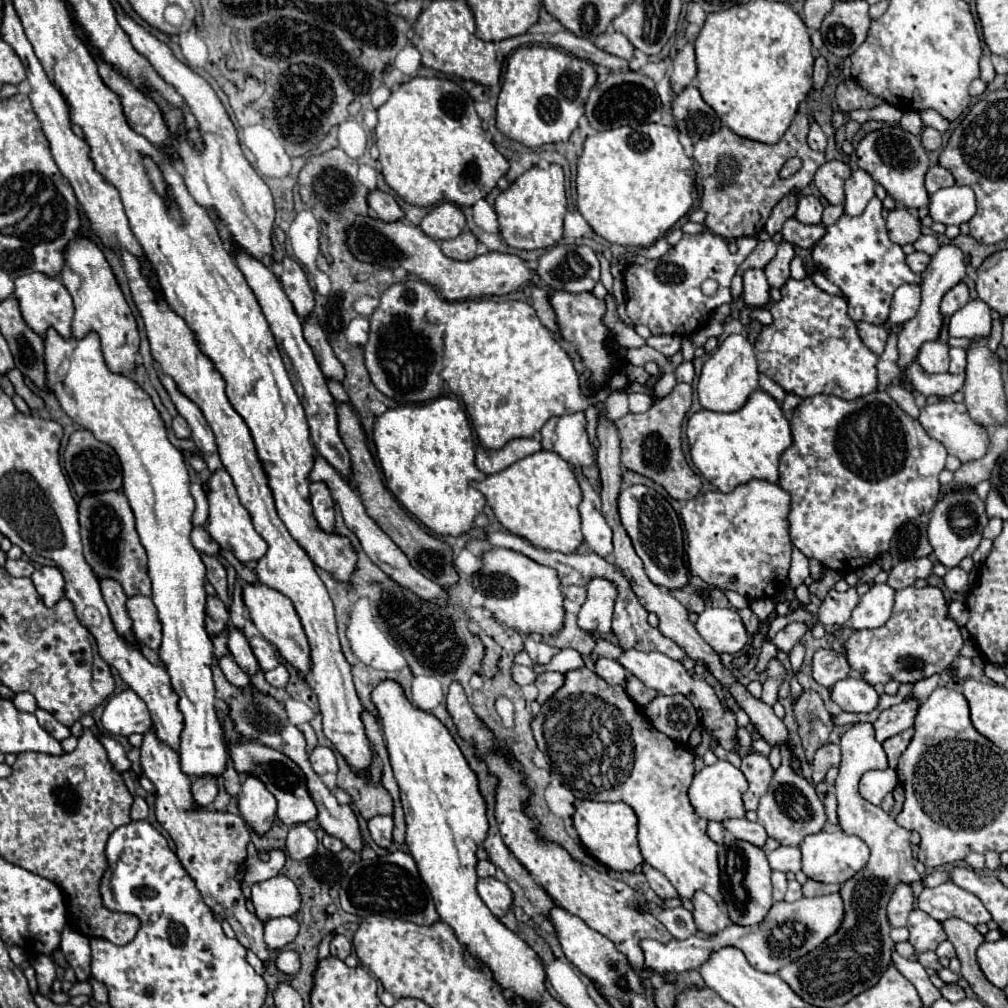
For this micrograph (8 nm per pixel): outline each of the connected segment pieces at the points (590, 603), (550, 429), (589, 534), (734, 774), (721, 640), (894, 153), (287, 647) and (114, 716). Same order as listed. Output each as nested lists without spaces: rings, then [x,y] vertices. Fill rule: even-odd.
[[[592,579],[586,589],[588,599],[580,609],[578,627],[588,635],[610,635],[616,587],[606,579]]]
[[[582,411],[552,417],[542,427],[542,449],[558,453],[574,469],[584,469],[596,463],[594,447],[586,433],[586,417]]]
[[[578,475],[584,499],[580,503],[580,515],[582,515],[582,535],[584,541],[592,547],[594,553],[602,557],[610,557],[614,553],[612,547],[612,529],[608,527],[604,515],[602,515],[602,499],[600,495],[590,487],[584,475]]]
[[[718,761],[694,775],[688,795],[698,815],[710,821],[726,821],[726,819],[740,819],[746,815],[746,809],[742,807],[742,793],[746,791],[746,787],[748,787],[746,777],[738,767],[734,767],[728,761]]]
[[[706,605],[694,627],[716,653],[738,653],[748,643],[746,627],[734,609]]]
[[[884,125],[882,129],[868,133],[860,141],[856,155],[858,155],[858,167],[870,173],[872,179],[878,181],[888,191],[888,195],[892,195],[898,203],[914,209],[928,205],[930,197],[924,187],[924,175],[928,171],[928,155],[918,135],[904,131],[900,125]]]
[[[244,583],[244,605],[250,611],[250,619],[256,625],[256,629],[278,649],[278,653],[298,669],[302,677],[306,677],[310,669],[310,649],[308,649],[308,639],[302,631],[302,623],[294,611],[294,605],[286,595],[262,585],[262,583]]]
[[[128,689],[108,701],[102,713],[102,725],[110,735],[132,735],[150,731],[150,727],[154,727],[154,719],[150,719],[146,703]]]

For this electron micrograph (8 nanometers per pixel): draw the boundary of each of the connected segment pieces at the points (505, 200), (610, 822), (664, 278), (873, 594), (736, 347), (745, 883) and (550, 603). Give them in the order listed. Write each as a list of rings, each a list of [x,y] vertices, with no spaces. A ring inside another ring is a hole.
[[[550,165],[548,169],[532,167],[520,175],[510,189],[502,191],[494,203],[500,223],[500,235],[510,247],[516,249],[548,249],[562,241],[564,237],[564,215],[566,215],[566,189],[564,173],[560,165]]]
[[[580,801],[576,815],[572,817],[574,829],[582,843],[592,851],[592,855],[612,871],[634,871],[644,863],[642,851],[638,847],[638,817],[626,803],[598,803]]]
[[[704,231],[700,235],[684,235],[680,243],[660,259],[646,261],[644,265],[628,265],[624,273],[626,315],[634,325],[642,323],[650,327],[652,335],[692,335],[696,329],[708,323],[710,313],[716,307],[732,303],[730,281],[740,263],[752,253],[756,243],[756,237],[740,237],[738,251],[730,253],[726,241],[720,235]],[[708,277],[716,279],[720,285],[714,297],[704,297],[700,291],[702,281]]]
[[[886,583],[870,587],[870,591],[860,599],[858,607],[852,611],[852,629],[876,629],[890,619],[894,609],[894,589]]]
[[[730,335],[724,343],[720,343],[718,351],[710,355],[704,363],[700,381],[698,381],[698,399],[700,405],[708,411],[732,413],[738,411],[750,393],[758,389],[758,363],[754,357],[754,347],[742,335]]]
[[[732,841],[730,845],[720,845],[718,851],[720,871],[722,871],[722,893],[724,893],[724,907],[730,919],[738,925],[754,925],[760,923],[768,909],[772,907],[772,883],[770,883],[770,865],[766,853],[748,843],[748,841]]]
[[[490,549],[482,555],[482,569],[474,575],[474,587],[484,593],[484,607],[490,609],[498,623],[504,623],[506,627],[520,631],[520,633],[538,633],[544,637],[550,637],[562,629],[562,619],[566,617],[564,609],[564,595],[558,583],[558,573],[552,567],[534,563],[532,559],[526,559],[526,555],[510,549]]]

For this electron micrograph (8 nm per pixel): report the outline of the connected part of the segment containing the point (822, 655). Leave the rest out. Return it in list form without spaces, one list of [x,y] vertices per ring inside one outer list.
[[[818,649],[814,653],[812,675],[820,685],[832,687],[836,681],[846,679],[848,673],[850,673],[850,665],[844,653],[836,649]]]

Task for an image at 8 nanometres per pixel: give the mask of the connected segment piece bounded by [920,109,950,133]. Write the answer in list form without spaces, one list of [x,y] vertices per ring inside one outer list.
[[[928,109],[928,111],[922,111],[920,113],[920,117],[922,117],[922,121],[924,121],[924,125],[928,125],[928,127],[934,127],[936,131],[942,131],[942,133],[946,133],[948,131],[948,127],[950,127],[950,123],[938,113],[938,111],[934,111],[934,109]]]

